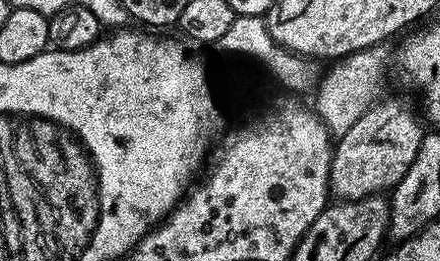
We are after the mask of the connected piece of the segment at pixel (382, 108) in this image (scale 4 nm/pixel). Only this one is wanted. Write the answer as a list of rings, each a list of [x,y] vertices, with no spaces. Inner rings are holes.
[[[388,97],[366,109],[355,125],[337,138],[330,168],[330,191],[338,201],[359,201],[394,190],[420,151],[423,122],[420,117],[418,122],[408,102]]]

